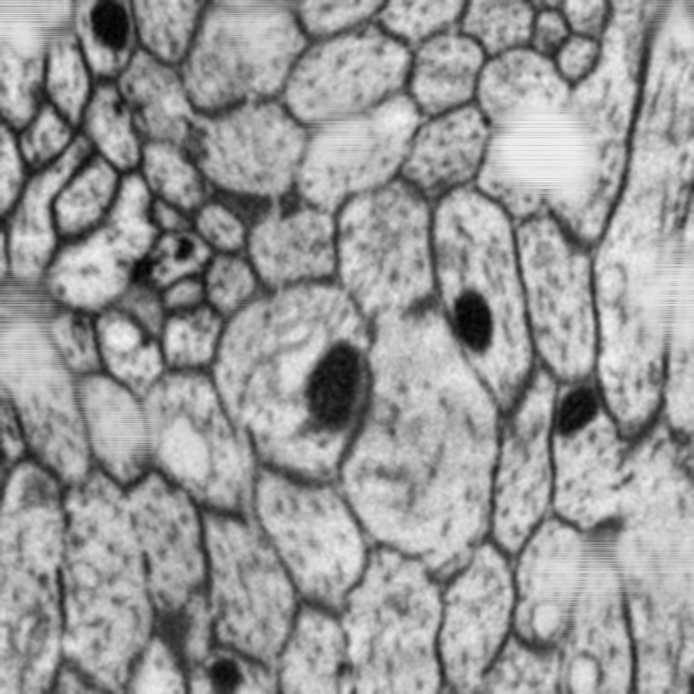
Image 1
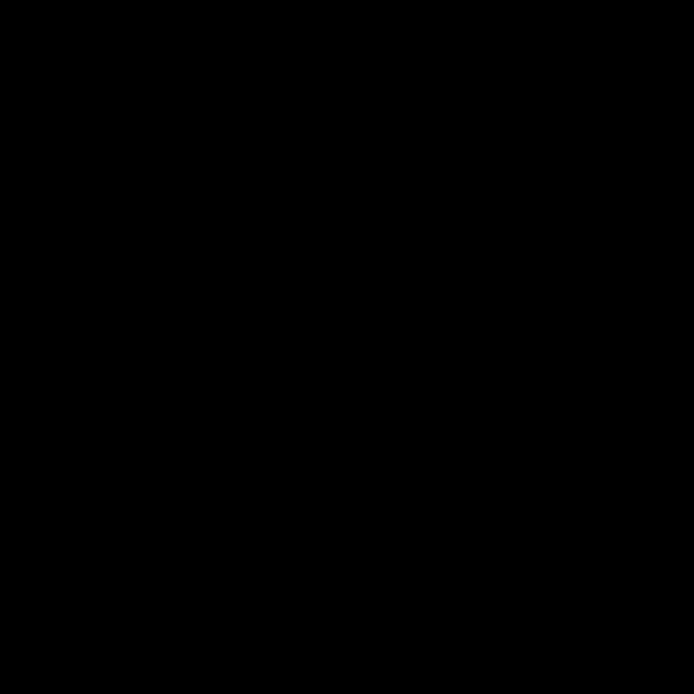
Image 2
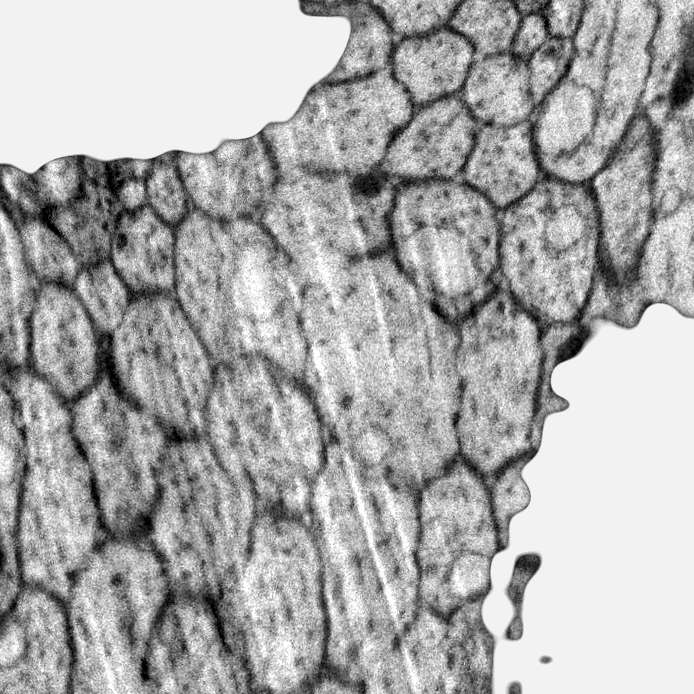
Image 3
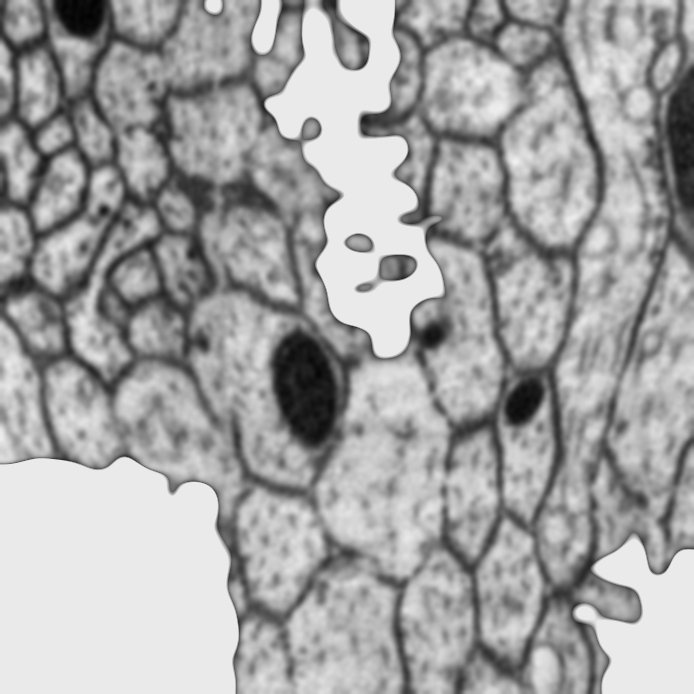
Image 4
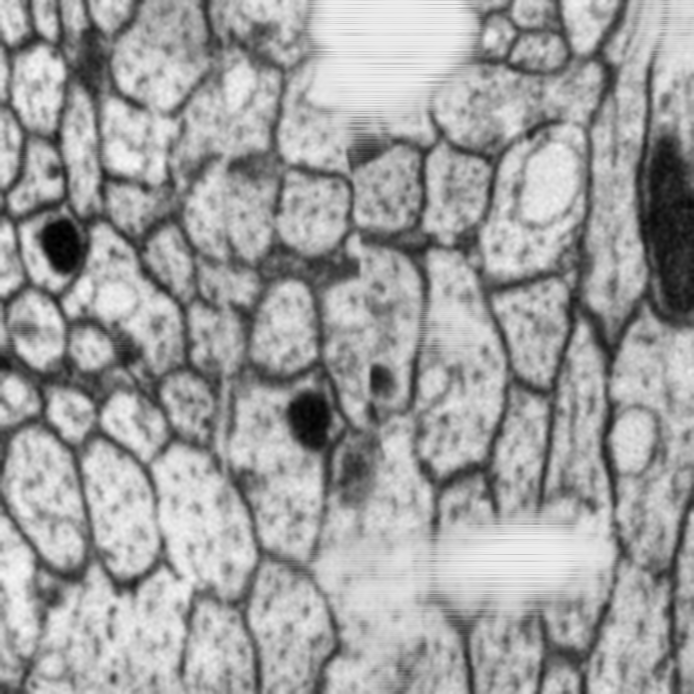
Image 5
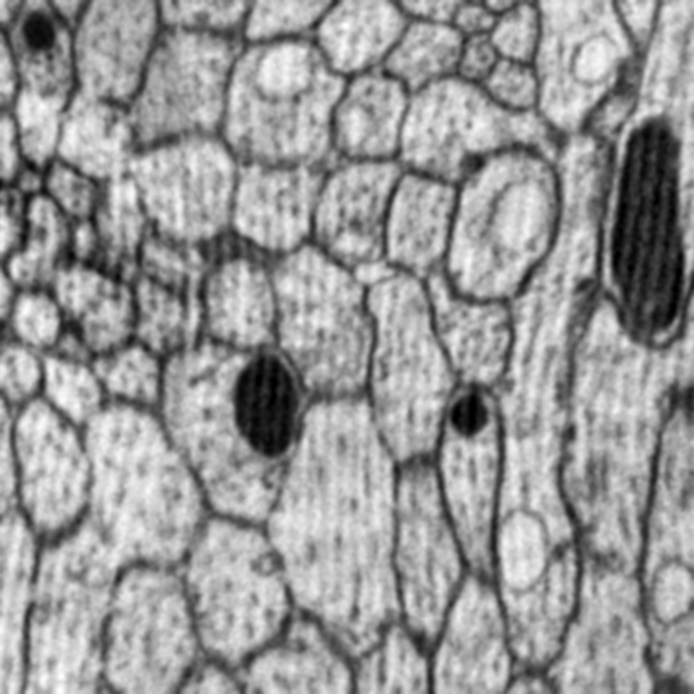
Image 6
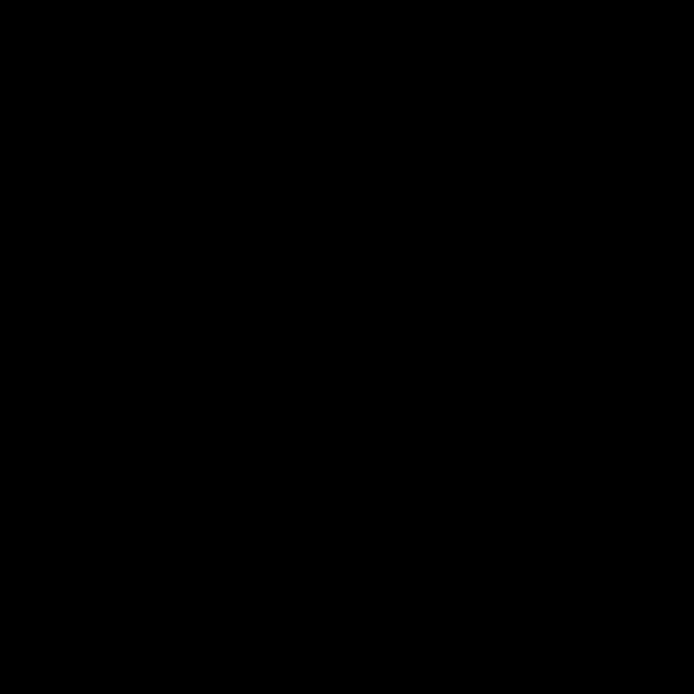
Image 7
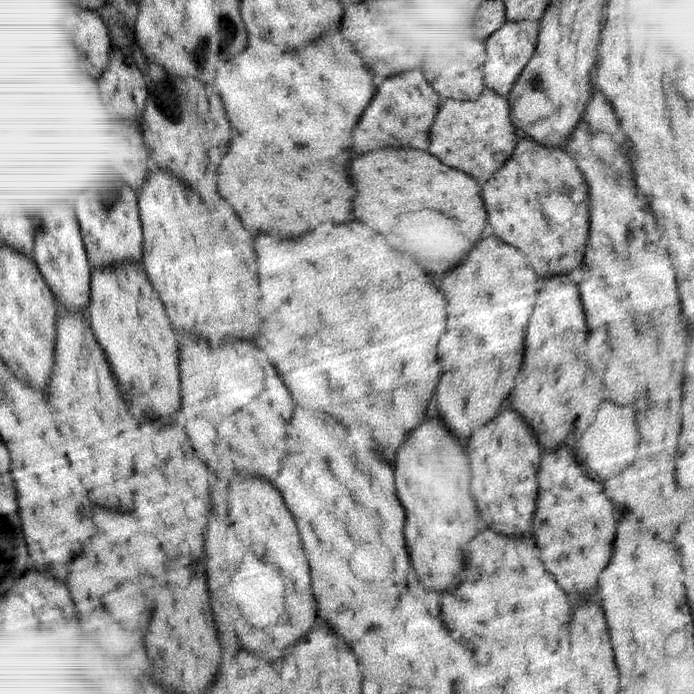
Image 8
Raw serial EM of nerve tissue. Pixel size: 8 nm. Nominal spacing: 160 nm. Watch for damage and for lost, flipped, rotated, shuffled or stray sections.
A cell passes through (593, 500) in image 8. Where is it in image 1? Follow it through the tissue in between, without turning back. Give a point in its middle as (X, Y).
(599, 628)

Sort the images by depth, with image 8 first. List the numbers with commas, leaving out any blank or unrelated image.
8, 3, 1, 4, 6, 5

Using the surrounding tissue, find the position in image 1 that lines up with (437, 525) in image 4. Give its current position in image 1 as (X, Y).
(475, 552)

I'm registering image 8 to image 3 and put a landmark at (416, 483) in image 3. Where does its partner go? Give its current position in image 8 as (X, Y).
(395, 477)

